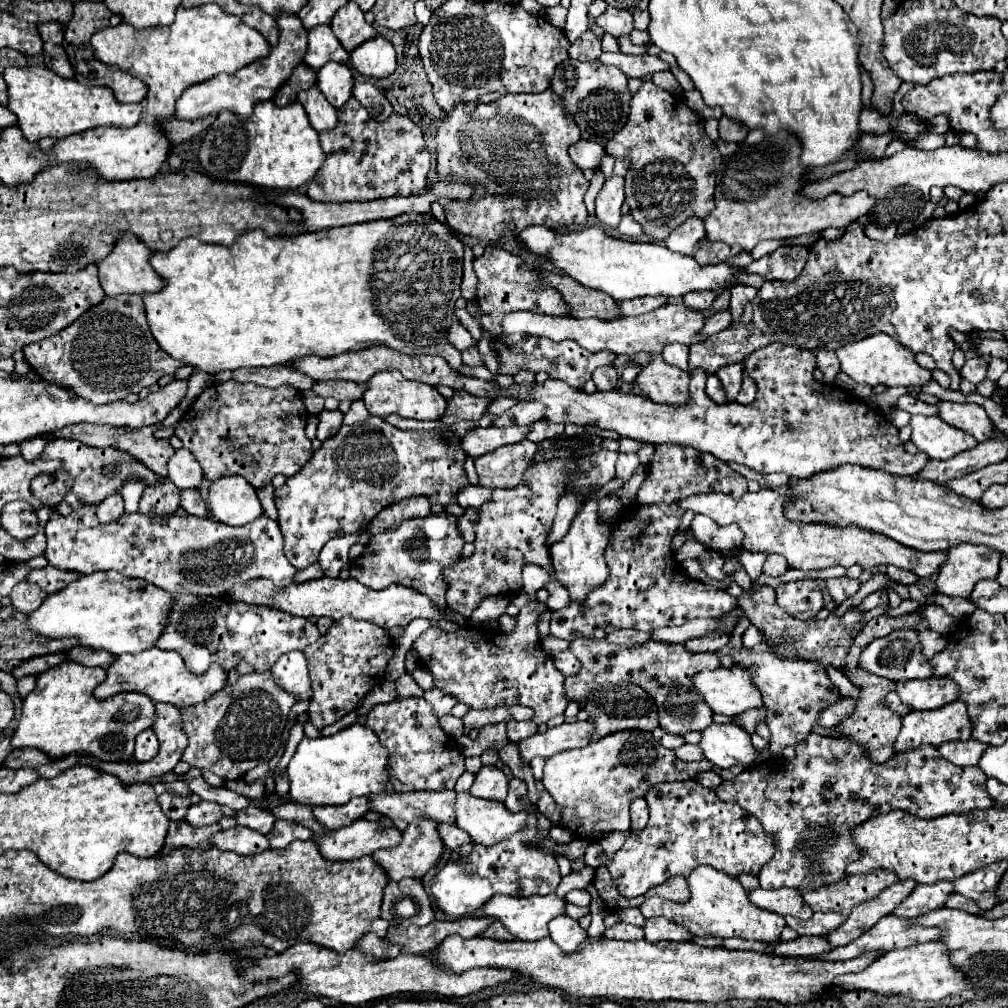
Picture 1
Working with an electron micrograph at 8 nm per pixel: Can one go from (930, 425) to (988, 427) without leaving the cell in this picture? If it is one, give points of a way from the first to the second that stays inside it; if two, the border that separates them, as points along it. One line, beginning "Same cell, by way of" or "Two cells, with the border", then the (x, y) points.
Two cells, with the border (939, 416), (944, 422), (951, 424), (954, 428), (974, 436), (979, 443)

